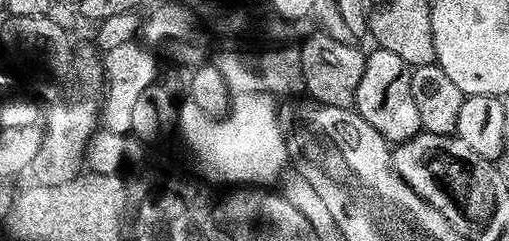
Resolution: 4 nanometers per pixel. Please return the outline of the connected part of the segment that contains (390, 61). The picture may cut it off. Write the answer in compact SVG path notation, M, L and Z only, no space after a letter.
M373 49L373 54L369 53L364 60L364 71L362 80L358 84L358 96L354 107L357 114L370 124L386 141L390 144L399 144L410 140L415 134L421 133L420 121L418 120L418 108L414 104L414 95L410 92L410 76L412 70L395 52L386 52L385 50Z

